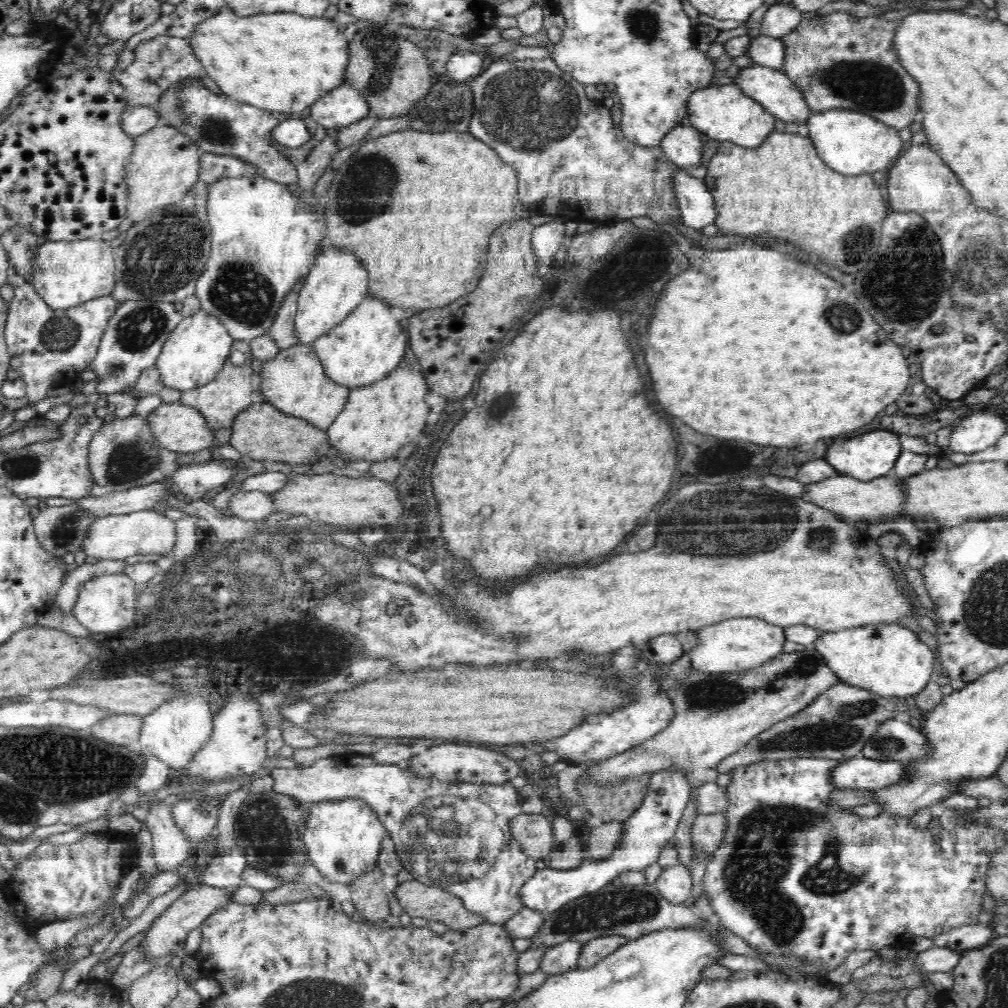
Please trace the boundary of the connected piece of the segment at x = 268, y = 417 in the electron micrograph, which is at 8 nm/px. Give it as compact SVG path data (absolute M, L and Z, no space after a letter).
M266 400L256 401L251 407L240 412L240 415L236 415L232 429L228 444L248 459L302 465L320 460L324 454L335 448L326 429L312 424L302 416L284 413Z

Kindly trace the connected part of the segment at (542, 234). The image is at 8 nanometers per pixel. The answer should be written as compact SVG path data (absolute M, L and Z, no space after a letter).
M555 218L552 222L533 226L531 241L535 247L539 263L551 261L558 248L561 248L565 240L564 228L566 226L560 218Z

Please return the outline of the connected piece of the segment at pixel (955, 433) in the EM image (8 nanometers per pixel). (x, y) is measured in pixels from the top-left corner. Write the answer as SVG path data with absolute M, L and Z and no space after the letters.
M982 411L968 414L951 427L949 451L970 454L992 446L1005 433L1005 420Z

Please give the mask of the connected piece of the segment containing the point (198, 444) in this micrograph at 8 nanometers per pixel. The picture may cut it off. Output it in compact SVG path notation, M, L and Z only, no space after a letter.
M183 401L162 402L159 408L149 415L149 421L153 433L158 437L162 446L175 450L176 452L196 453L216 443L216 428L208 424L207 416L192 404L184 404Z

